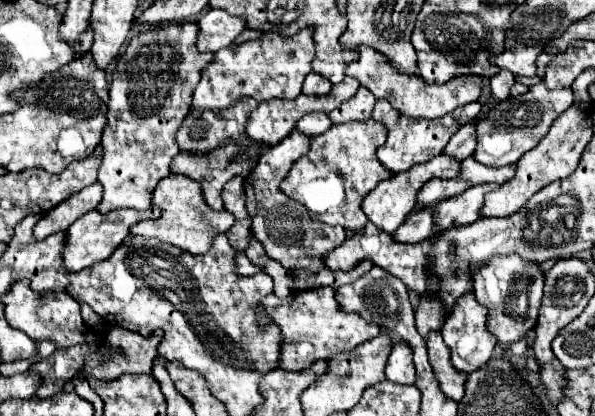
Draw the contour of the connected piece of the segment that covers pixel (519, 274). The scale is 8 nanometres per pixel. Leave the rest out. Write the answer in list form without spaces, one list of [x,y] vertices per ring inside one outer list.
[[[517,254],[498,256],[498,262],[486,262],[474,272],[474,294],[478,304],[488,308],[488,328],[500,344],[522,340],[536,324],[544,274],[538,264],[525,263]]]

